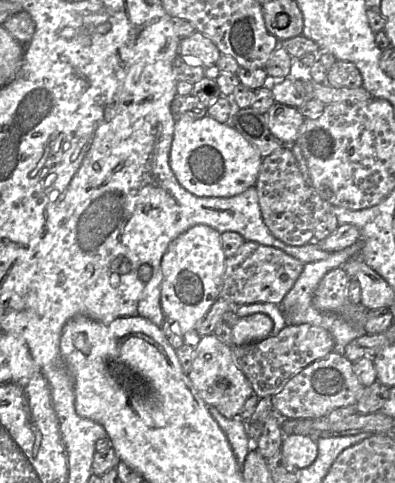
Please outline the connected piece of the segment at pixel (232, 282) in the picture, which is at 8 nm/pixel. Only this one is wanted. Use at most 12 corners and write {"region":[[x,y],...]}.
{"region":[[246,241],[225,261],[219,299],[280,304],[305,264]]}

